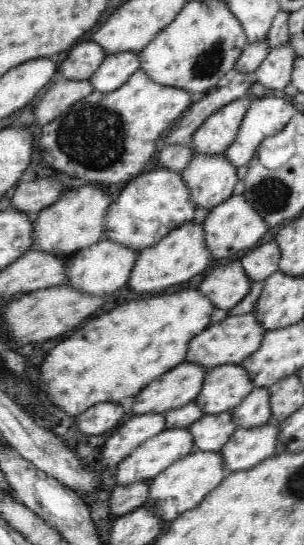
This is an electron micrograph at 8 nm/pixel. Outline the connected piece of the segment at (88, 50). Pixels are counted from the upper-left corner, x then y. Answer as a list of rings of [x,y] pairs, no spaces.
[[[95,41],[76,44],[70,55],[62,61],[59,71],[62,77],[72,80],[90,79],[90,76],[100,67],[102,60],[107,56],[104,49]]]

